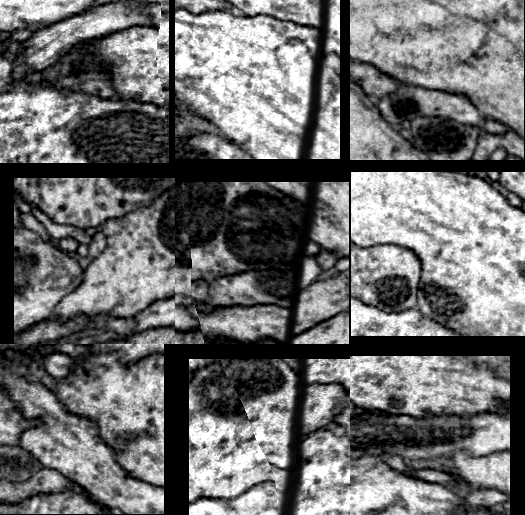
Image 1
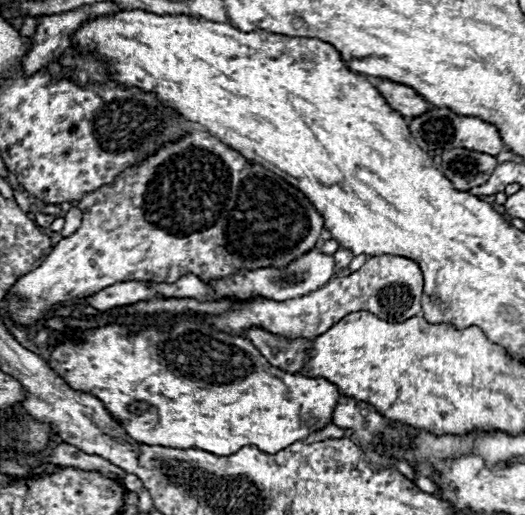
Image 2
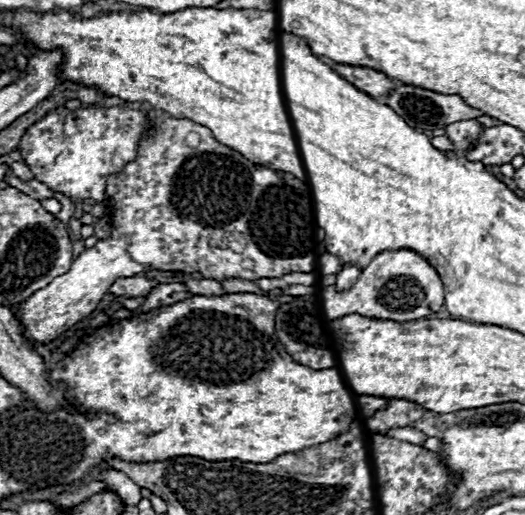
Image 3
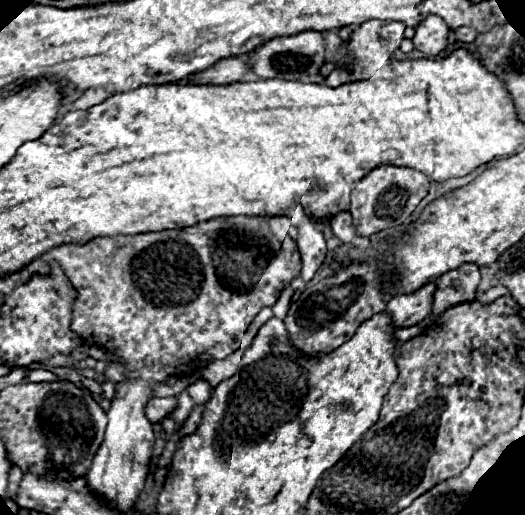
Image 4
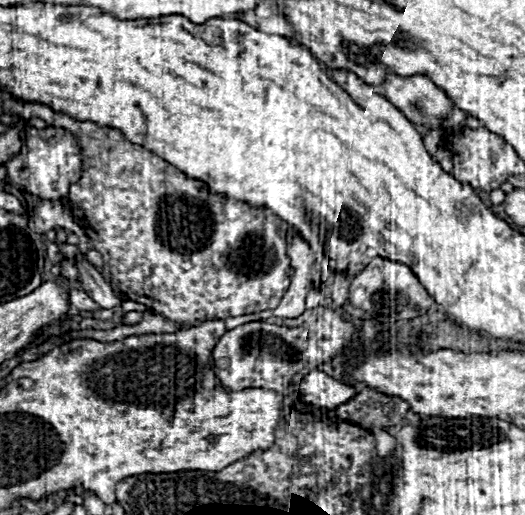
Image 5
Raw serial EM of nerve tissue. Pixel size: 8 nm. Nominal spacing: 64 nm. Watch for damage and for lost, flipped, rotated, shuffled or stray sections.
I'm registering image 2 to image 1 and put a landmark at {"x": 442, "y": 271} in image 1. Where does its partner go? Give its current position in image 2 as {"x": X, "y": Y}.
{"x": 442, "y": 278}

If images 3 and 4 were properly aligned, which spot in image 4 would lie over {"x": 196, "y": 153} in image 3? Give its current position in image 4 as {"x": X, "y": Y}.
{"x": 131, "y": 253}

